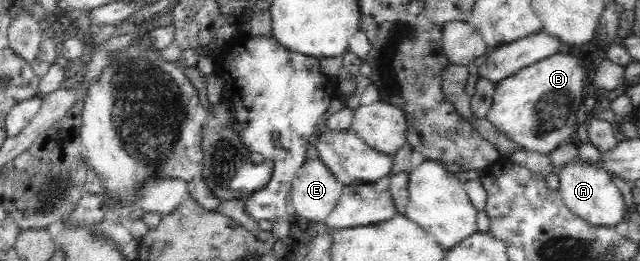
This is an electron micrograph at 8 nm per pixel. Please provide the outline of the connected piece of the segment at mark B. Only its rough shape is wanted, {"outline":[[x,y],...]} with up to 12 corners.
{"outline":[[564,53],[497,83],[487,119],[524,150],[568,141],[586,101]]}

